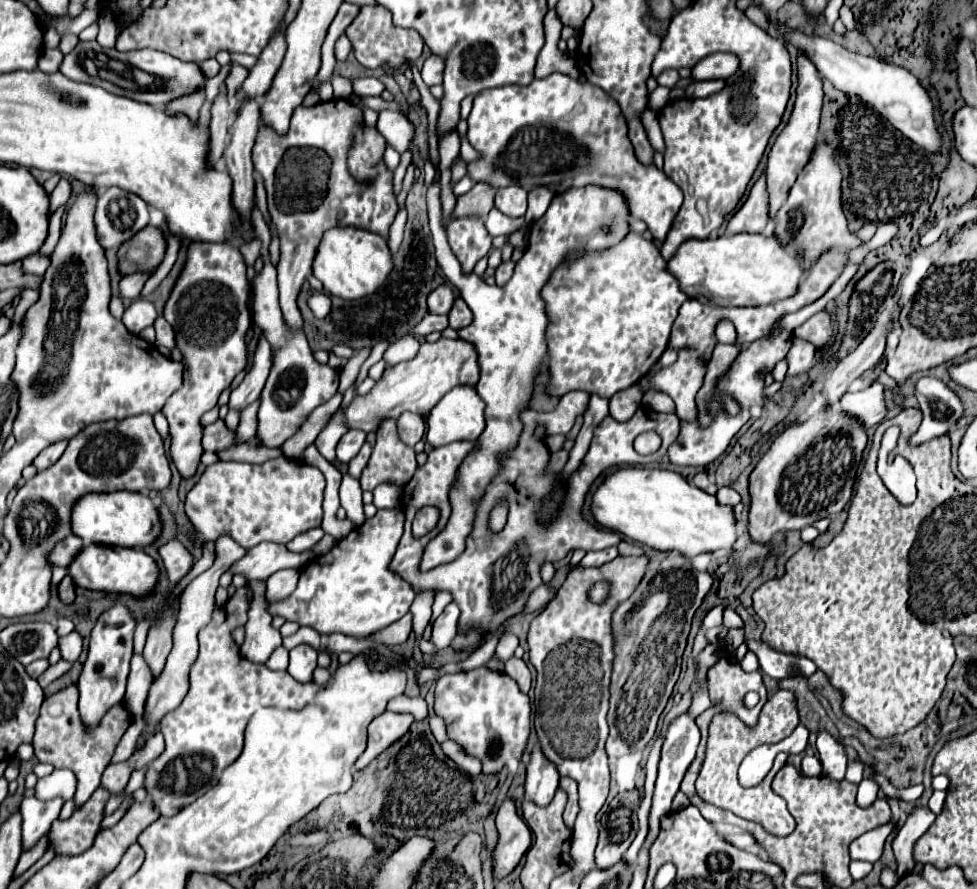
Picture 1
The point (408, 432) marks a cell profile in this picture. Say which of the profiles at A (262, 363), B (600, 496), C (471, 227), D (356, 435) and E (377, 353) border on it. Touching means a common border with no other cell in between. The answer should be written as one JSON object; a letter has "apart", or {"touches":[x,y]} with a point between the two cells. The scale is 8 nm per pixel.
{"A":"apart","B":"apart","C":"apart","D":"apart","E":"apart"}

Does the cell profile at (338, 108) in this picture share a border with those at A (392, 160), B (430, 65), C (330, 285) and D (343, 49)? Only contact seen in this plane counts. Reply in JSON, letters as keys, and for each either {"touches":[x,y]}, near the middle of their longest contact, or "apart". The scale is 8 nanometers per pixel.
{"A":{"touches":[386,165]},"B":"apart","C":{"touches":[344,226]},"D":"apart"}

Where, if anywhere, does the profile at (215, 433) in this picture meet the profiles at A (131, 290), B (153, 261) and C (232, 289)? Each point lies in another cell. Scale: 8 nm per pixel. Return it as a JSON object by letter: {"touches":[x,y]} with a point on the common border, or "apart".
{"A":"apart","B":"apart","C":{"touches":[201,440]}}

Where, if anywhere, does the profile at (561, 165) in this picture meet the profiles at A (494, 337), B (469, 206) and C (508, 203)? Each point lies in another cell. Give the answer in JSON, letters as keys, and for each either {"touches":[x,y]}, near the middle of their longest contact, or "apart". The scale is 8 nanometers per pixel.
{"A":{"touches":[604,186]},"B":{"touches":[487,182]},"C":{"touches":[514,184]}}

